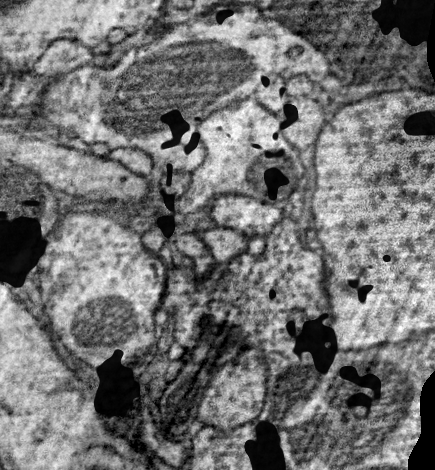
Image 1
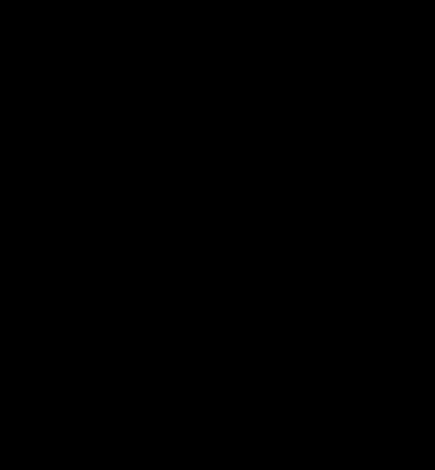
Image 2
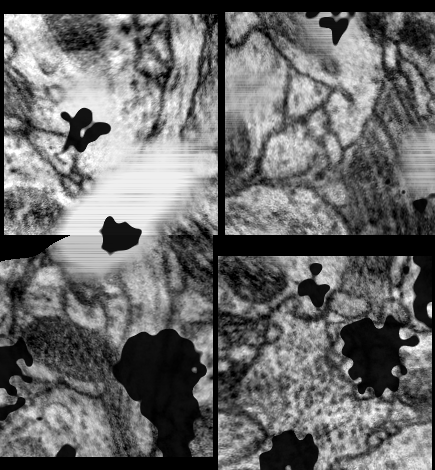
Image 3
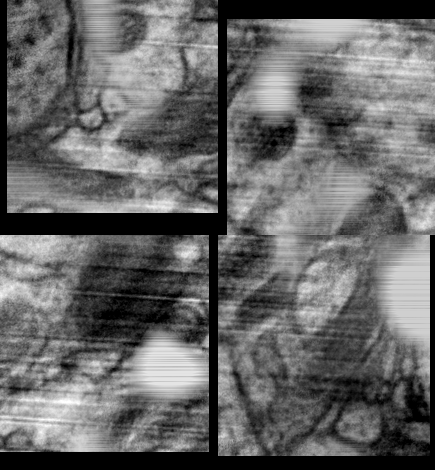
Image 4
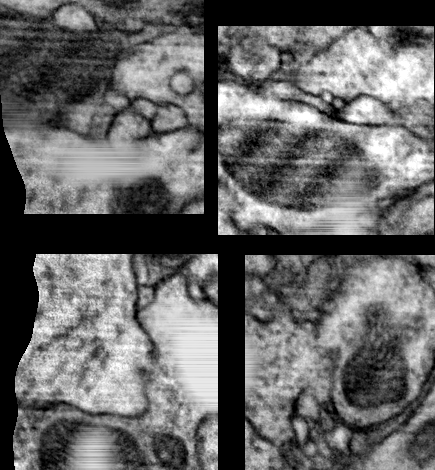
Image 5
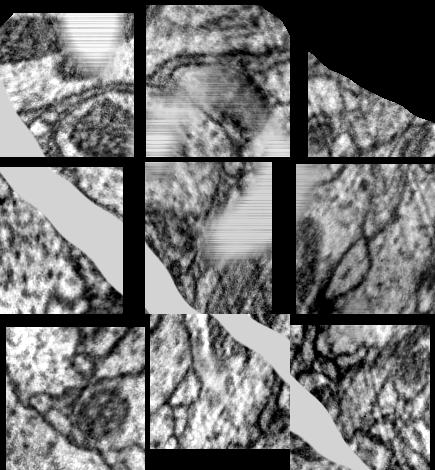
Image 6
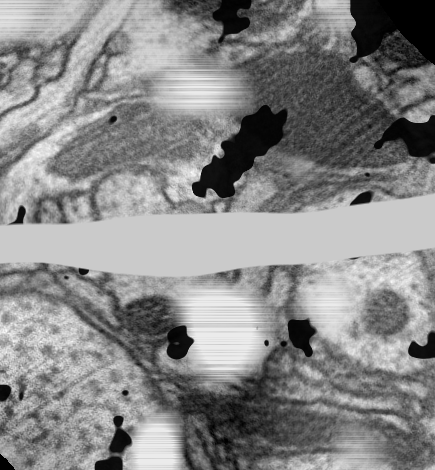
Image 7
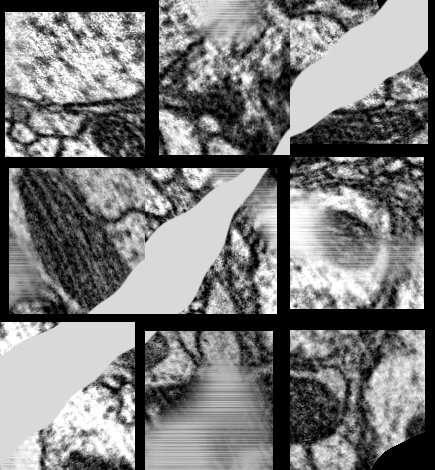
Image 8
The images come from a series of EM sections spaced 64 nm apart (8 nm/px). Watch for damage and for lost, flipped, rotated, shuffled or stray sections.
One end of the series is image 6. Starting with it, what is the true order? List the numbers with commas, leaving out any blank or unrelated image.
6, 5, 3, 1, 8, 4, 7

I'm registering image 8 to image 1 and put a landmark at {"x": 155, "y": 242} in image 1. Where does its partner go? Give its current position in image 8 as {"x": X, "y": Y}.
{"x": 249, "y": 259}

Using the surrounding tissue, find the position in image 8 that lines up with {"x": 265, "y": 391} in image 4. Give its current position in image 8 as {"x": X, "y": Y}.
{"x": 217, "y": 50}

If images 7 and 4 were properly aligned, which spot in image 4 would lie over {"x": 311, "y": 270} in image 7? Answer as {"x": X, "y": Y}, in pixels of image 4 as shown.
{"x": 262, "y": 220}

